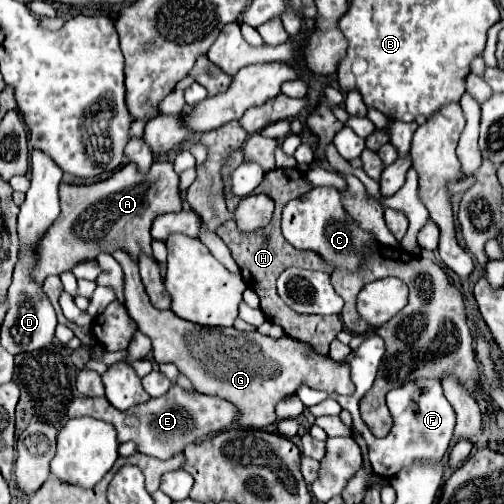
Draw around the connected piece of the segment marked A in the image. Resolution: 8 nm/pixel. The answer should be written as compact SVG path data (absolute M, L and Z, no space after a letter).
M154 162L148 174L140 174L134 164L126 164L110 178L88 186L62 182L60 204L60 218L50 226L36 250L38 260L34 266L34 280L38 280L38 284L42 284L46 276L60 276L62 272L72 270L78 262L94 260L100 252L112 254L114 250L122 248L134 260L138 260L138 252L152 256L152 238L148 238L152 220L158 214L182 210L178 174L174 172L172 162Z

